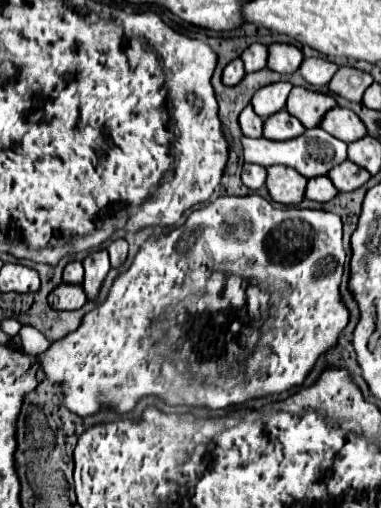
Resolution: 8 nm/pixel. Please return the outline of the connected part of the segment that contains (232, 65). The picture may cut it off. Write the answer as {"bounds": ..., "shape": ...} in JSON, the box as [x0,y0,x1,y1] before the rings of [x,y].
{"bounds":[222,58,246,86],"shape":[[[234,58],[226,64],[226,68],[222,70],[222,82],[228,84],[228,86],[234,86],[236,82],[240,82],[240,78],[244,76],[246,72],[242,70],[242,60],[240,58]]]}

